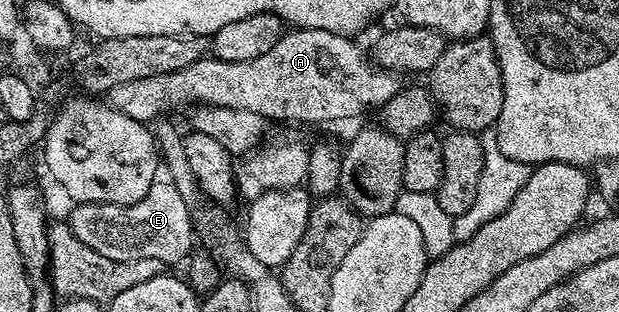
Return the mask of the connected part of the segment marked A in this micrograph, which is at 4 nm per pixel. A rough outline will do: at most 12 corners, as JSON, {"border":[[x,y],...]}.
{"border":[[285,32],[266,55],[206,55],[118,83],[155,122],[179,105],[324,125],[402,88],[352,37]]}

